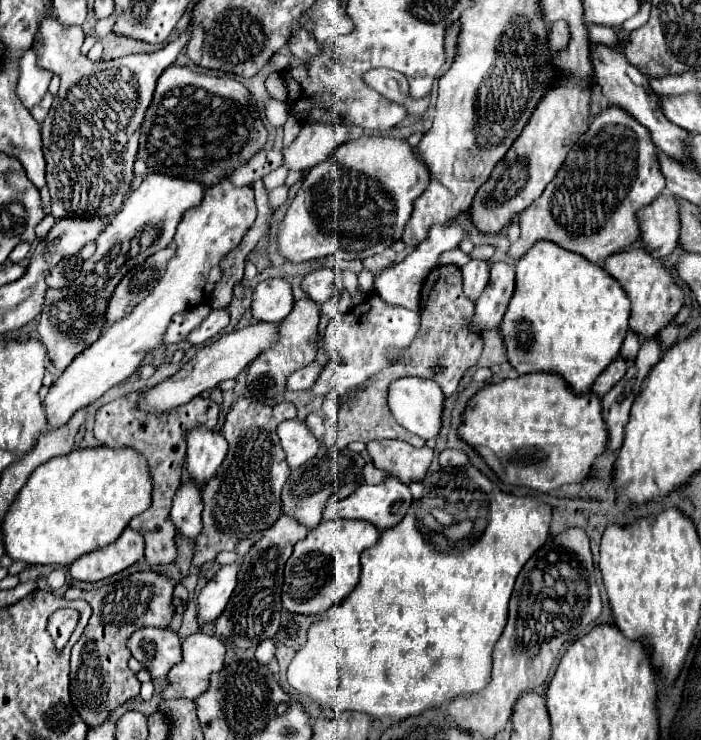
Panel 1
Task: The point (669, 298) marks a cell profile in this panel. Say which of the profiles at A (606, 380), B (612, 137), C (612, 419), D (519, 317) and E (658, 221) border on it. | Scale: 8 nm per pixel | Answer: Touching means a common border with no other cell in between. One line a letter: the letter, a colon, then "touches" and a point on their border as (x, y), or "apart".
A: apart
B: touches (614, 253)
C: touches (649, 337)
D: touches (622, 289)
E: touches (651, 255)

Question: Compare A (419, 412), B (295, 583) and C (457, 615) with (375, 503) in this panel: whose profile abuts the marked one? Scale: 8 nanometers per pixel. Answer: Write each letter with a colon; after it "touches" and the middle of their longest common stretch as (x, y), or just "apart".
A: apart
B: touches (353, 519)
C: touches (396, 524)

